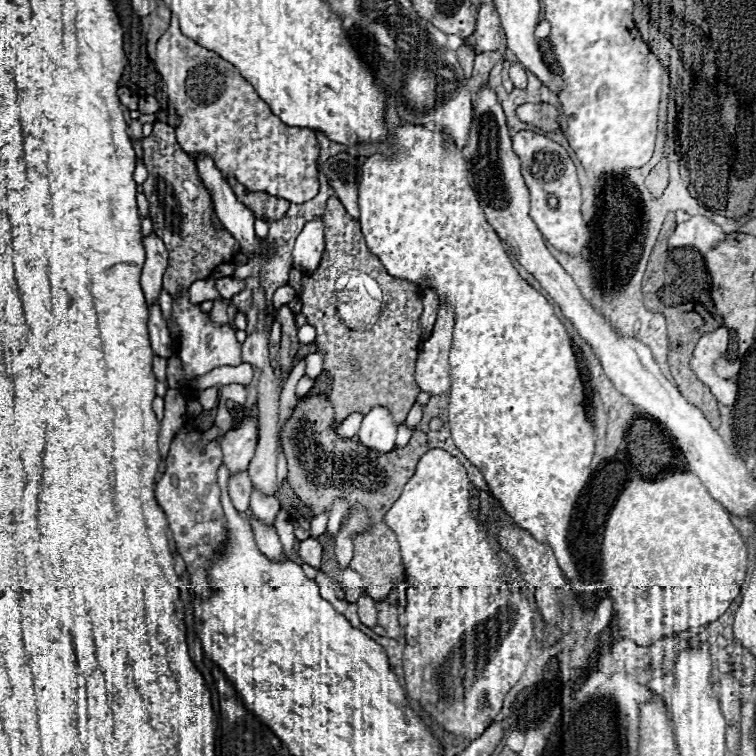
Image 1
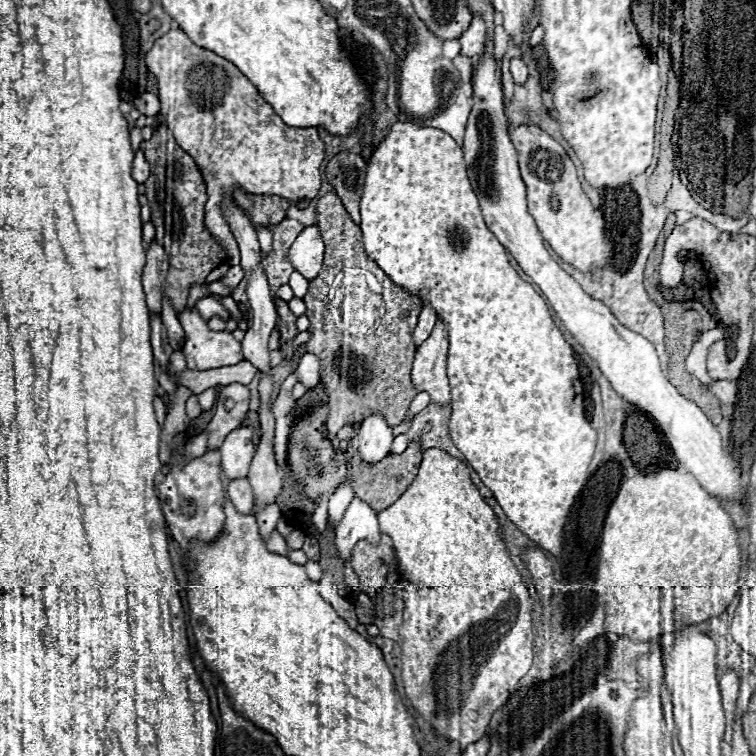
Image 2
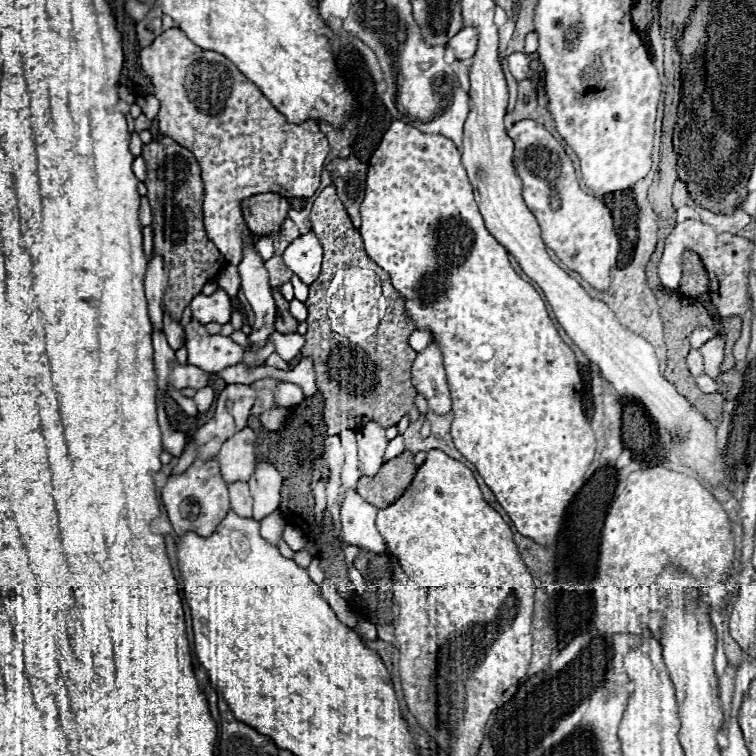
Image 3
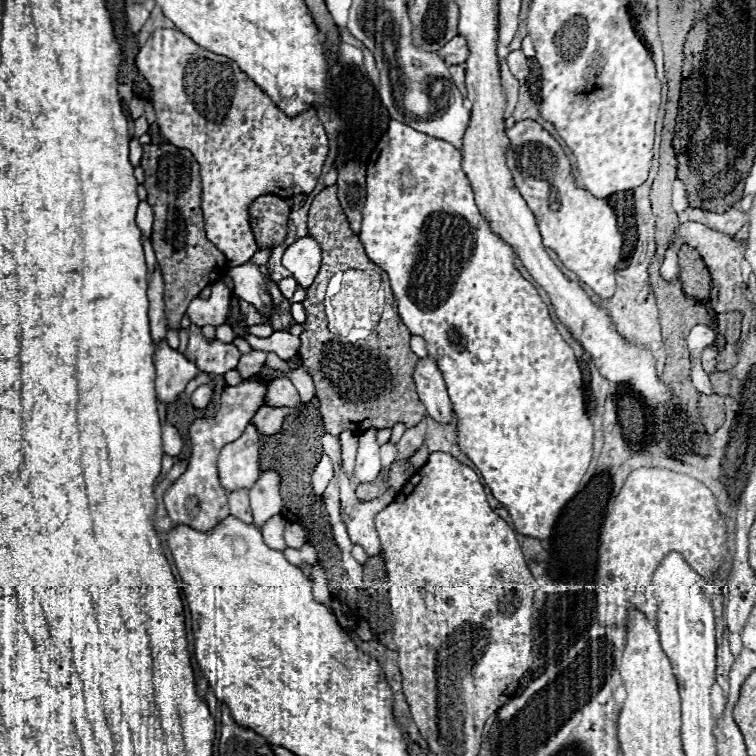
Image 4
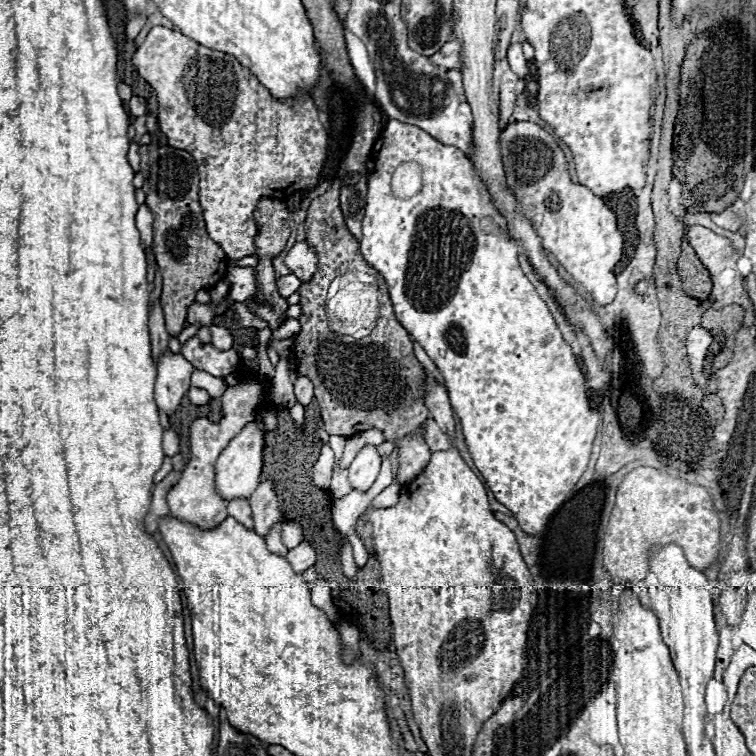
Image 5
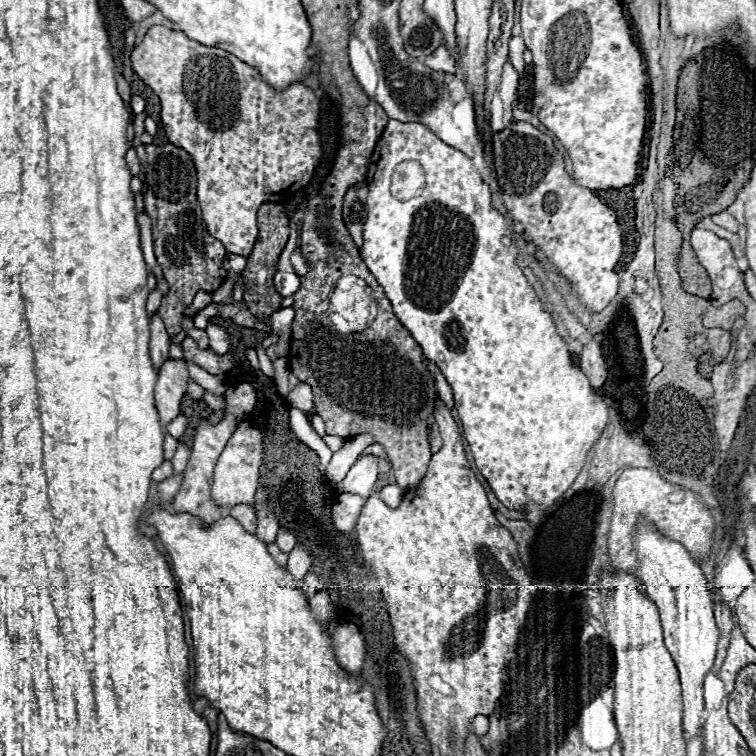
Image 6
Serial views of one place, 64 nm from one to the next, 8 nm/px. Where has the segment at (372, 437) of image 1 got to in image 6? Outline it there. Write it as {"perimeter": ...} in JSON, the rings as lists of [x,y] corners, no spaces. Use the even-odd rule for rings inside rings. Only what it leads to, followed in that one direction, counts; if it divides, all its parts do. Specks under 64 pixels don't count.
{"perimeter":[[[364,454],[358,458],[358,462],[354,462],[350,472],[342,480],[342,490],[346,494],[356,494],[356,496],[368,498],[370,492],[374,490],[376,474],[378,474],[376,460],[370,454]]]}

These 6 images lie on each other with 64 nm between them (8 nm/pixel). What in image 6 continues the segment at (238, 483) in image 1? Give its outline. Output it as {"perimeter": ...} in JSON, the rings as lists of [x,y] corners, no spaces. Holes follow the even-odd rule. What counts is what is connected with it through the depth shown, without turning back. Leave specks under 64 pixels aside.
{"perimeter":[[[234,506],[230,508],[230,516],[234,516],[250,534],[256,532],[256,516],[254,516],[252,506]]]}

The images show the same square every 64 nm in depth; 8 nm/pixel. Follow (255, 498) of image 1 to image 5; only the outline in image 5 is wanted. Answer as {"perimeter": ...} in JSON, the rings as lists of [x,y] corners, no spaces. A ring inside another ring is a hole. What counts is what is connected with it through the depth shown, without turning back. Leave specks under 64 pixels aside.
{"perimeter":[[[282,522],[276,524],[276,526],[270,530],[270,534],[266,536],[266,544],[268,544],[268,550],[272,550],[274,554],[286,556],[288,550],[284,548],[284,544],[282,544],[282,540],[280,540],[280,528],[282,528]]]}

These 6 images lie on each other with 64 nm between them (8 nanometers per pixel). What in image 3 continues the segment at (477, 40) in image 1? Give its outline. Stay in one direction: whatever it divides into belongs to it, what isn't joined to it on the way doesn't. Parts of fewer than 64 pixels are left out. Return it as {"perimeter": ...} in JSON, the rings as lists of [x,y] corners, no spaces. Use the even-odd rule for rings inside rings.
{"perimeter":[[[464,28],[460,30],[454,38],[448,40],[448,48],[454,50],[456,60],[468,60],[476,52],[476,30],[474,28]]]}

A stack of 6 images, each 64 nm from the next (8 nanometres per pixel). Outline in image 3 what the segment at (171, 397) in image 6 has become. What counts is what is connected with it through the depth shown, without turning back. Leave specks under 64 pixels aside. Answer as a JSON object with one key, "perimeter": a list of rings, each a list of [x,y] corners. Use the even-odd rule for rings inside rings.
{"perimeter":[[[154,332],[152,334],[154,340],[154,366],[156,366],[156,374],[158,374],[158,390],[162,394],[170,394],[168,386],[182,390],[182,388],[196,388],[200,390],[202,386],[210,384],[212,374],[202,372],[196,366],[190,364],[180,364],[176,360],[174,350],[168,346],[166,336],[162,332]]]}

